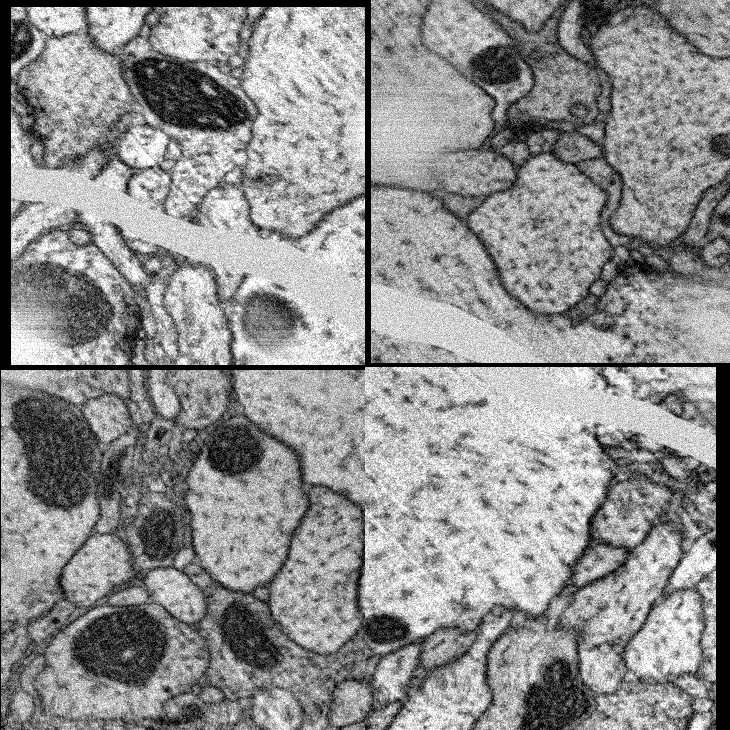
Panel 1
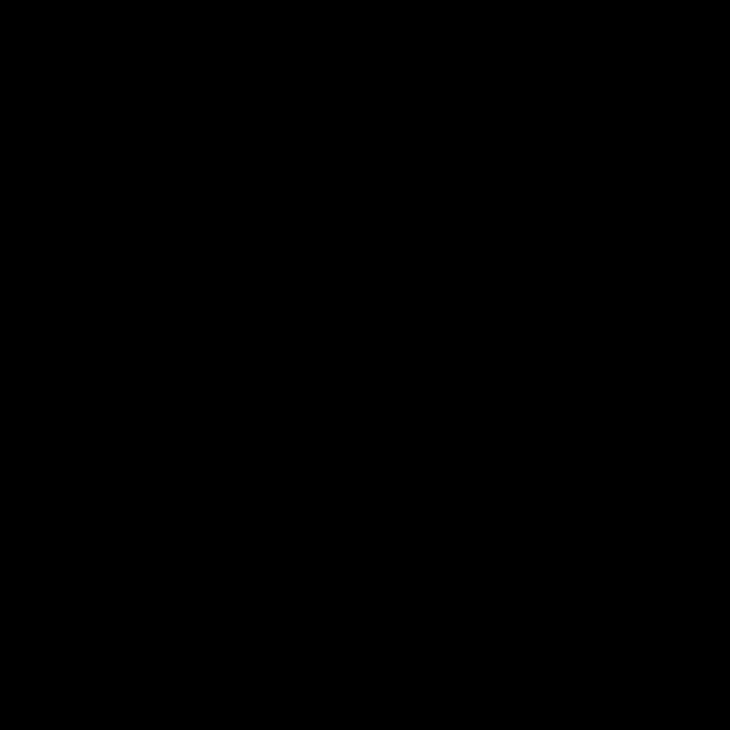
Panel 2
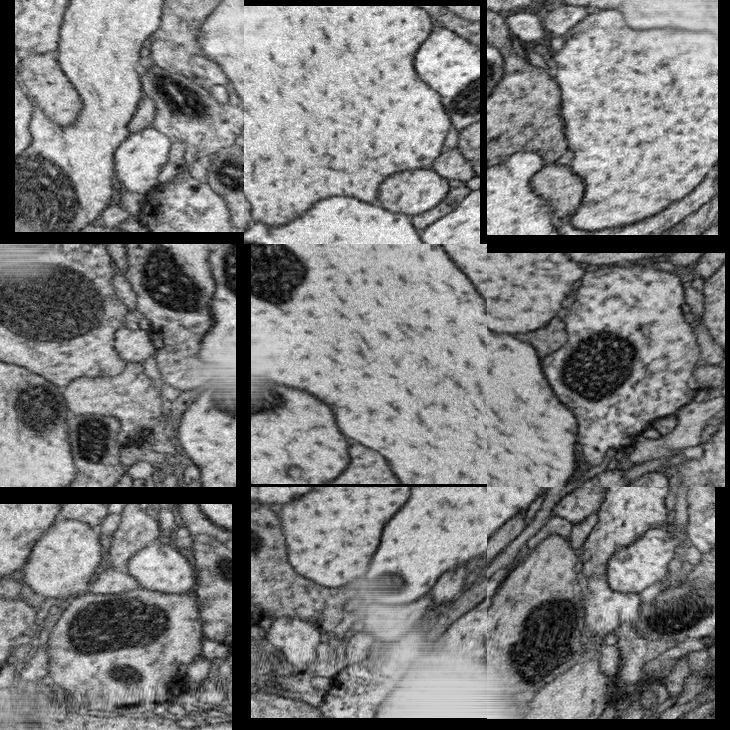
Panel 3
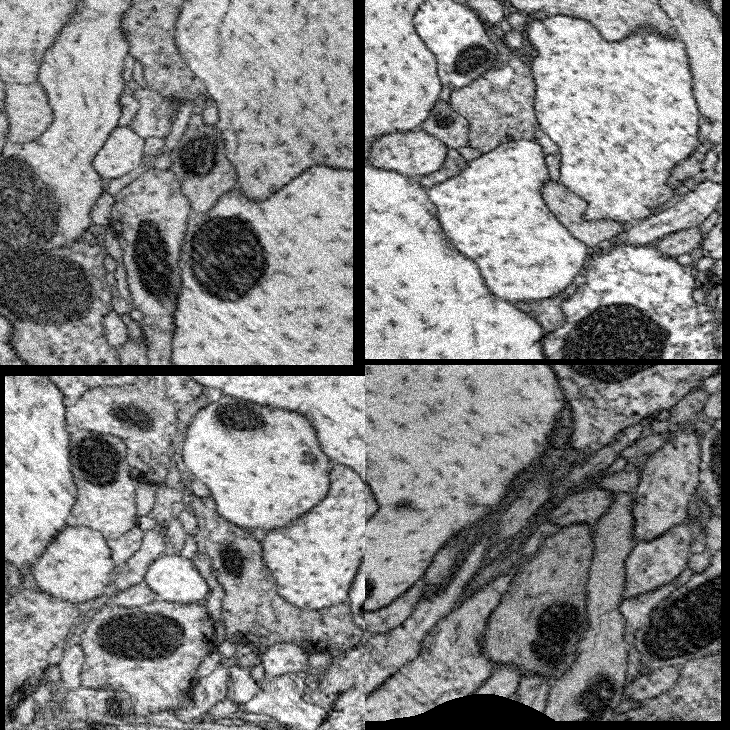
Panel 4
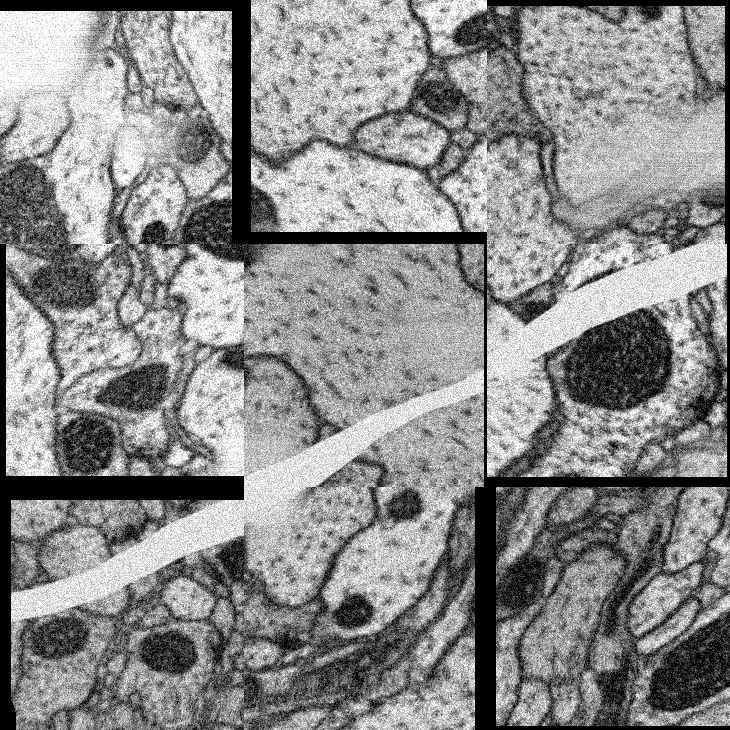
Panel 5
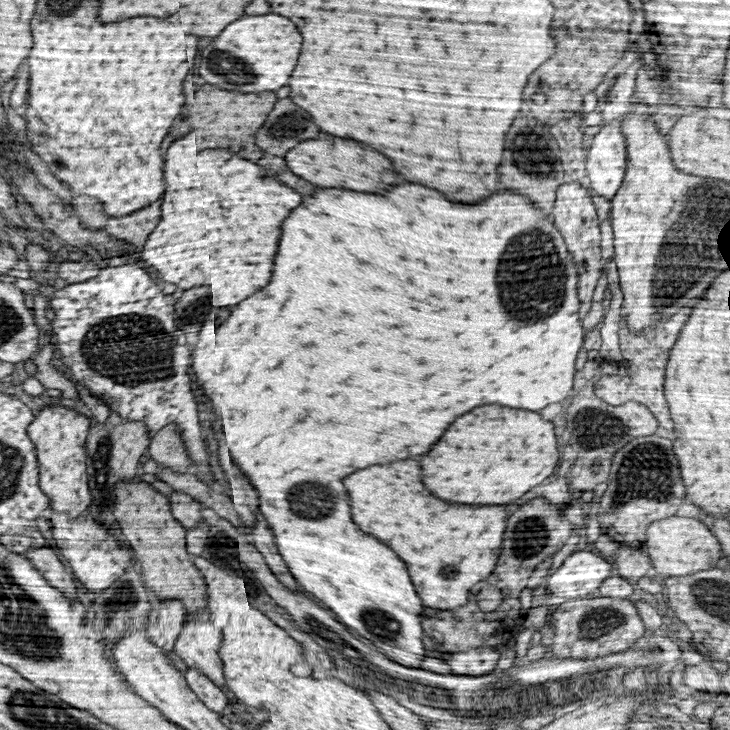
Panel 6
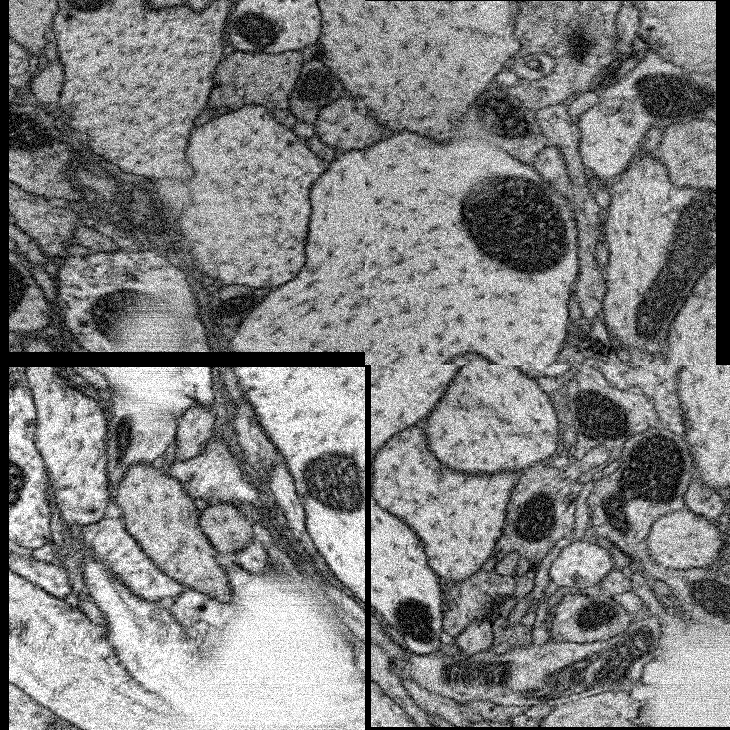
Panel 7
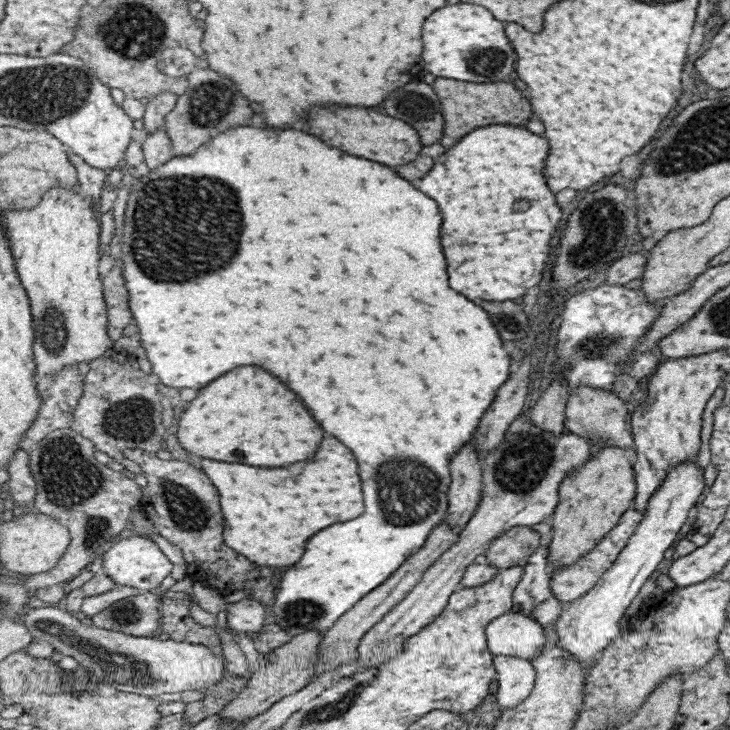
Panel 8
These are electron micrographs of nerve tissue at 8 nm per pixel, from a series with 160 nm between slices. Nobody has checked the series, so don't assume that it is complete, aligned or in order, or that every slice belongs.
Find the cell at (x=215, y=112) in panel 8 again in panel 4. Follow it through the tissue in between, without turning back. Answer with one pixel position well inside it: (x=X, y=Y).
(x=206, y=175)

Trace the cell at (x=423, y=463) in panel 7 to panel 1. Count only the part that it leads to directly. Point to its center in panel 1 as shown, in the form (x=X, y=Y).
(x=314, y=598)

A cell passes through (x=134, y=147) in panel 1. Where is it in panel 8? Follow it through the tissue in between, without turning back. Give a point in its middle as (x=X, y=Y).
(x=59, y=93)

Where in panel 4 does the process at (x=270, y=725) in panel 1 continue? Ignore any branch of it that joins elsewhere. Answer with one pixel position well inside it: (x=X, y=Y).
(x=281, y=659)

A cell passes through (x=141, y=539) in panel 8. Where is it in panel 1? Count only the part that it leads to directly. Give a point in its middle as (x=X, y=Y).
(x=176, y=591)

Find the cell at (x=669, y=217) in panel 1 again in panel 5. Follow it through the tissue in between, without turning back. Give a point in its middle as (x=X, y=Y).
(x=617, y=92)

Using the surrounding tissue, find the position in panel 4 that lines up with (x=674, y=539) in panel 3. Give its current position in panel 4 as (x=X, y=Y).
(x=706, y=544)

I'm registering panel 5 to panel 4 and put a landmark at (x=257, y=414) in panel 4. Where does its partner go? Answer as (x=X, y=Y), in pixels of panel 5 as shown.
(x=249, y=372)

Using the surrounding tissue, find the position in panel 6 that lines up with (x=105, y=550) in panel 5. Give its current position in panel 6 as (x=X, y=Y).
(x=643, y=542)

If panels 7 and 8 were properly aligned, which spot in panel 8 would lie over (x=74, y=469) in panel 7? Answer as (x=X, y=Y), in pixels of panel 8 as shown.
(x=673, y=467)

